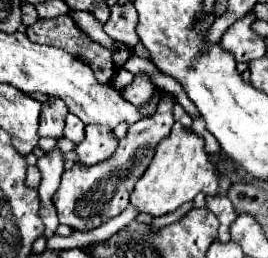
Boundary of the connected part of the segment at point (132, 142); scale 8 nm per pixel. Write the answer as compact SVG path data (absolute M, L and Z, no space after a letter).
M166 95L152 117L140 119L138 123L128 127L126 137L120 139L118 149L104 163L96 163L92 167L84 167L82 163L76 163L72 169L64 171L60 187L52 197L60 223L66 223L76 231L88 231L100 227L104 221L116 217L128 207L134 183L142 177L142 171L146 171L148 163L152 161L154 149L160 143L160 139L164 139L174 125L172 107L174 107L174 97Z

